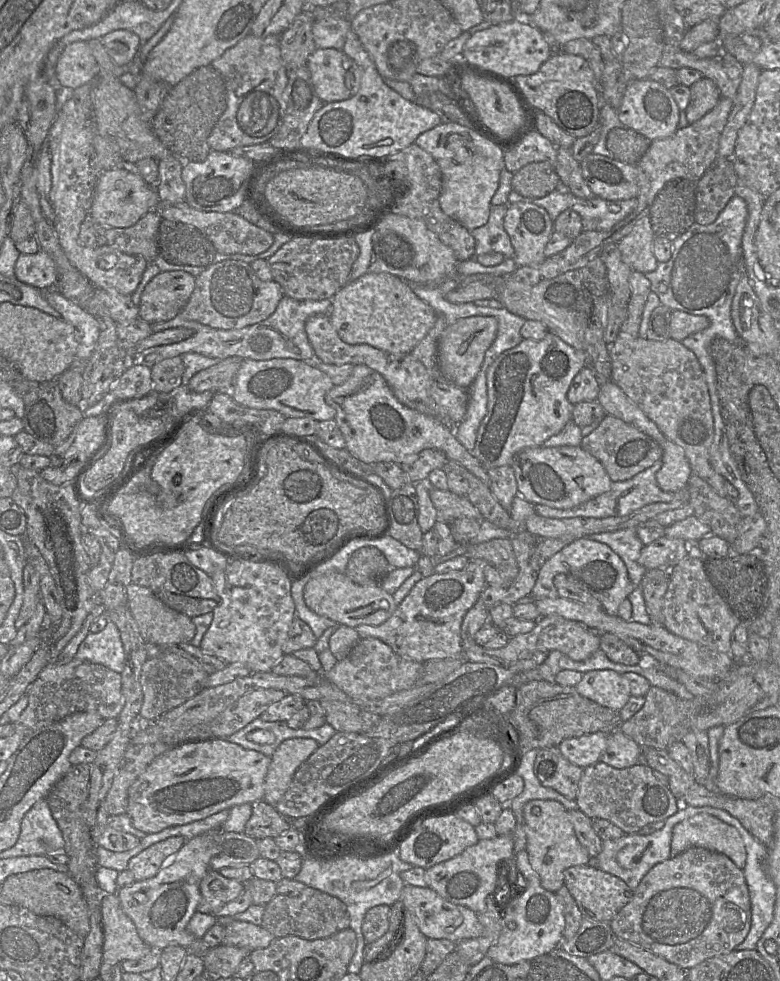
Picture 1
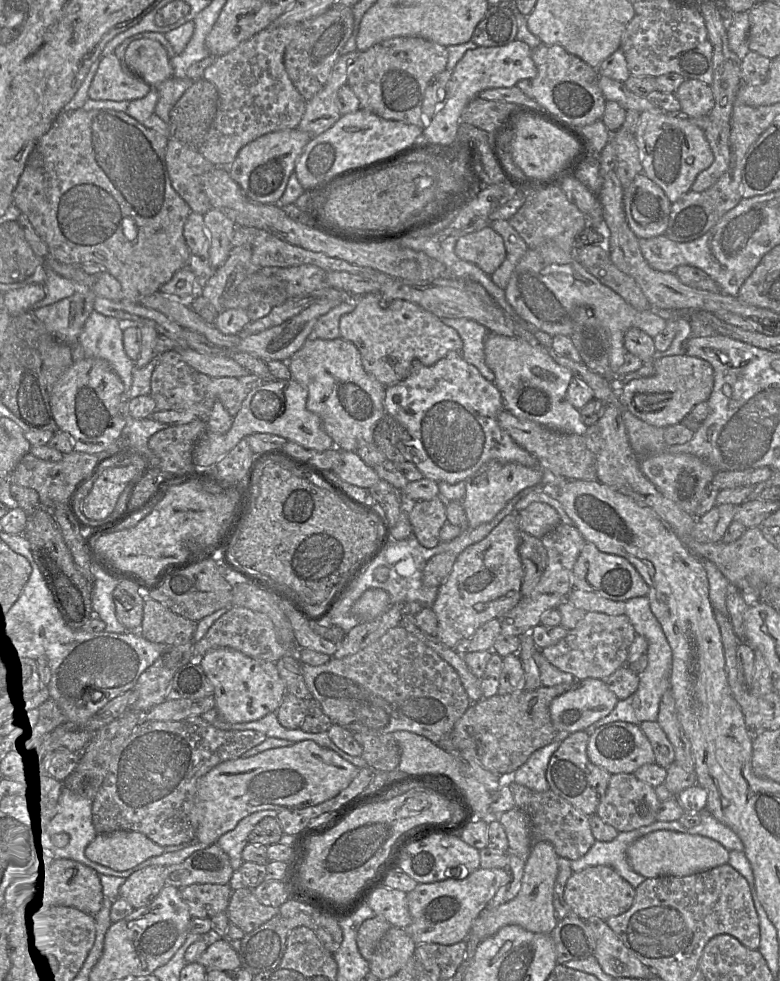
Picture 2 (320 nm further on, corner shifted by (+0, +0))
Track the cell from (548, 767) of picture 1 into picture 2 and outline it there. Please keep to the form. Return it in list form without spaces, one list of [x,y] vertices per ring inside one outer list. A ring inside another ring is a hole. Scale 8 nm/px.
[[[578,731],[565,736],[560,747],[549,760],[546,779],[550,790],[564,798],[580,812],[592,816],[596,815],[612,774],[589,760],[587,755],[589,737],[586,731]]]

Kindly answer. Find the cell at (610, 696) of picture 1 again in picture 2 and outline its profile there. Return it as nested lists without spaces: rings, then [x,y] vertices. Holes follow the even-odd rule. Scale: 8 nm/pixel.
[[[588,678],[575,681],[575,686],[568,692],[556,697],[550,704],[550,715],[560,735],[569,735],[585,731],[592,724],[609,715],[619,699],[608,688],[604,680]]]

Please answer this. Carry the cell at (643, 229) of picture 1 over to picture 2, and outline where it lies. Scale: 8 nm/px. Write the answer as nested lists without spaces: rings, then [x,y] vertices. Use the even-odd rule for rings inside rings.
[[[640,113],[634,134],[640,154],[642,172],[665,193],[673,204],[691,190],[697,175],[714,161],[714,155],[704,131],[682,114]]]

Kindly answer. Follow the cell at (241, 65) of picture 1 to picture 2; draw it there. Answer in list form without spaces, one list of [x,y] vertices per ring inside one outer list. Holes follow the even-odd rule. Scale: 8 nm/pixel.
[[[289,25],[285,27],[266,27],[265,29],[261,30],[257,34],[255,34],[250,39],[242,42],[238,45],[235,49],[231,50],[230,52],[217,57],[214,62],[208,66],[203,72],[203,78],[215,85],[218,91],[218,108],[216,111],[216,115],[214,120],[209,128],[209,131],[205,137],[204,142],[198,148],[199,152],[211,163],[216,165],[217,167],[229,167],[233,161],[235,160],[238,152],[242,147],[244,147],[249,142],[255,140],[256,138],[265,135],[270,132],[275,132],[284,129],[293,129],[297,128],[304,113],[306,110],[306,100],[302,97],[302,95],[297,91],[293,83],[291,82],[285,66],[284,66],[284,52],[286,46],[294,37],[295,33],[297,32],[297,25]]]

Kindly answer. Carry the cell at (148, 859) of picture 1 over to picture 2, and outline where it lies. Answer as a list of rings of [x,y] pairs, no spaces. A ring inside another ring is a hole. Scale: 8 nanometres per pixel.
[[[147,866],[126,878],[119,889],[119,896],[134,909],[149,905],[166,885],[165,867]]]

